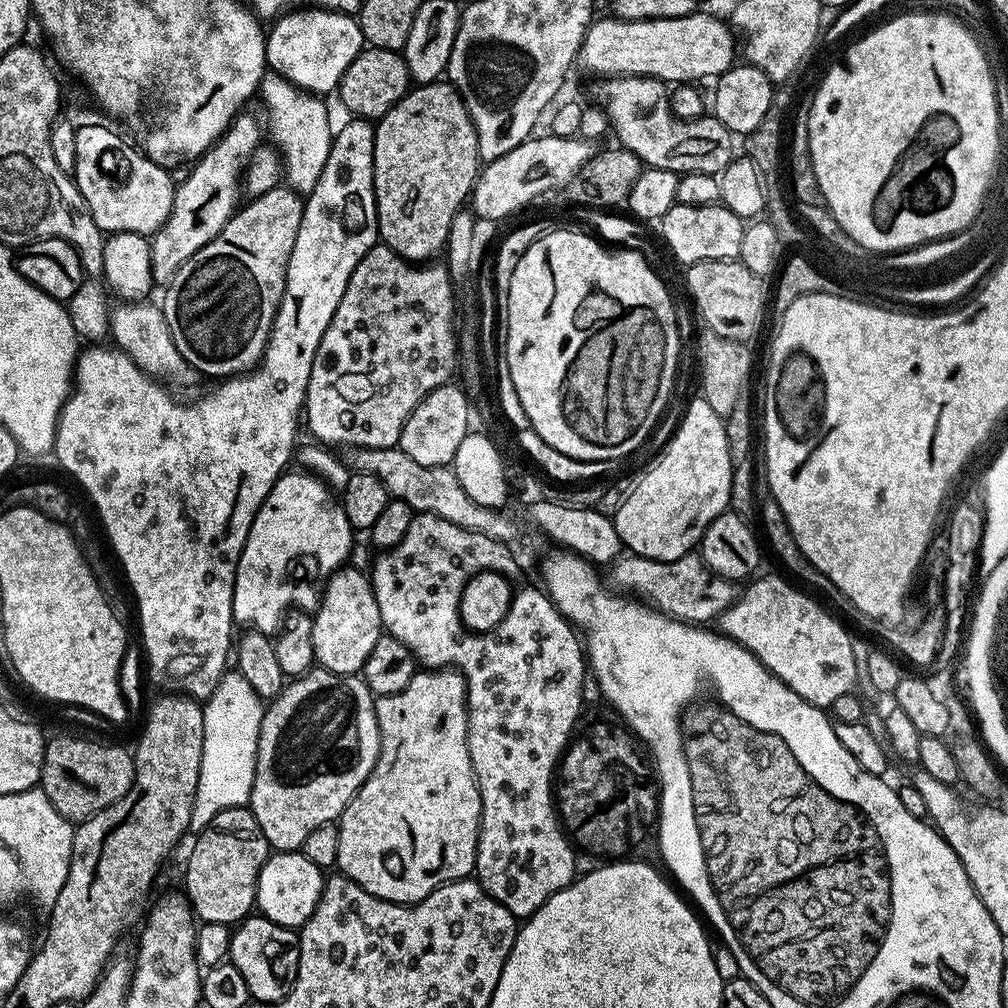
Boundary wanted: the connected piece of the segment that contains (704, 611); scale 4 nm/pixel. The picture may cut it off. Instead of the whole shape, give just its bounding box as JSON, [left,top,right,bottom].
[610,551,738,626]

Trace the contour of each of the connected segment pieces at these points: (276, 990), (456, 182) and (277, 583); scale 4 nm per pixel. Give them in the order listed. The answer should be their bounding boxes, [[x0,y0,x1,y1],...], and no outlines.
[[227,914,300,1006],[374,82,482,262],[232,470,352,634]]

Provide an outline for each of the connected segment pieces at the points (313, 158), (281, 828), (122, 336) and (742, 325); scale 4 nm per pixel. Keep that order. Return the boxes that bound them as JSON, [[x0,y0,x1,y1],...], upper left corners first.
[[258,74,334,194],[248,666,380,852],[110,302,198,385],[687,259,770,342]]

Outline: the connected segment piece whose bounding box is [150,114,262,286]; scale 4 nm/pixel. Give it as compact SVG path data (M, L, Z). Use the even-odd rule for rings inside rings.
M240 114L233 120L232 124L220 135L219 140L191 165L192 173L176 184L176 193L174 194L174 206L170 210L170 216L166 218L166 222L158 231L153 232L150 237L150 258L152 259L152 278L157 285L167 285L168 281L174 278L174 274L182 266L182 262L186 262L190 258L194 258L194 254L198 254L198 250L202 250L202 246L206 246L206 242L210 242L219 234L231 219L234 212L238 208L236 199L242 196L242 177L244 175L244 167L248 165L248 161L261 147L260 132L262 136L262 124L255 120L252 116Z

